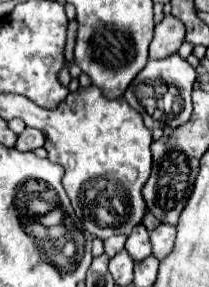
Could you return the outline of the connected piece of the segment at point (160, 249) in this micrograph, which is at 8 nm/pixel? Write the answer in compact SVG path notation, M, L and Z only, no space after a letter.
M161 224L151 232L151 244L153 244L153 256L157 260L163 260L171 254L175 244L175 228L169 224Z

